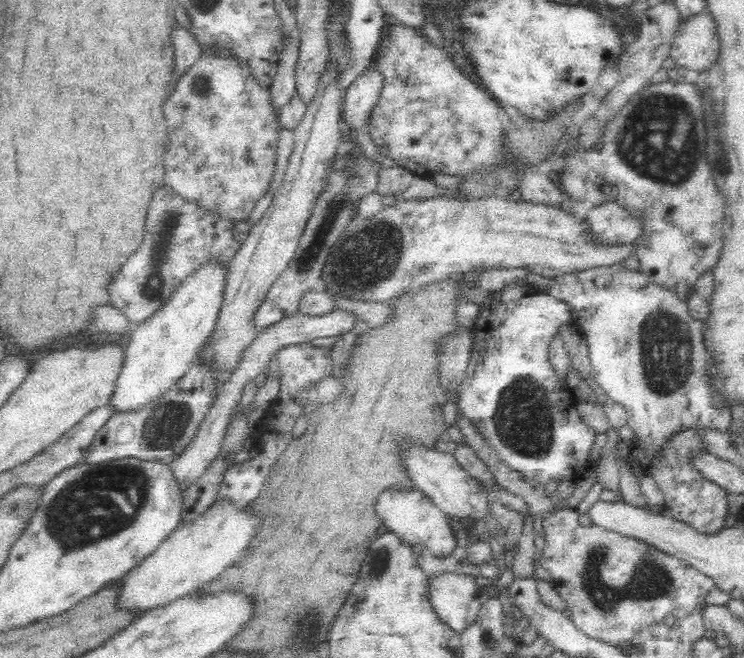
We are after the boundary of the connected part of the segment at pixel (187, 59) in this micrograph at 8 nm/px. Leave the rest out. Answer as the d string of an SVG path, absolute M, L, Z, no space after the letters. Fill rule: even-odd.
M178 26L172 32L175 52L174 79L180 80L200 58L202 48L190 31Z

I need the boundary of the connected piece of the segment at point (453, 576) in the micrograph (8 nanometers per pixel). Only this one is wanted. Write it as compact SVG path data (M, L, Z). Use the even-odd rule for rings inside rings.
M436 572L434 576L427 578L427 595L434 612L443 622L450 624L458 632L476 618L481 604L487 598L500 594L498 586L480 586L476 579L472 574L464 572Z

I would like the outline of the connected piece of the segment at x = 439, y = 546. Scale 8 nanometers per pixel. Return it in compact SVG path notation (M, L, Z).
M422 491L414 492L384 492L384 500L378 504L378 513L384 517L388 530L395 532L402 544L410 547L422 547L438 558L450 556L459 546L458 535L450 525L446 516Z

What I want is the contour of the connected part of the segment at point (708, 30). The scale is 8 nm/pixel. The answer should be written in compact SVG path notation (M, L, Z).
M706 10L688 16L680 16L673 28L672 42L669 44L669 56L675 60L677 67L702 72L704 68L712 66L716 60L717 46L719 45L716 31L716 21Z

